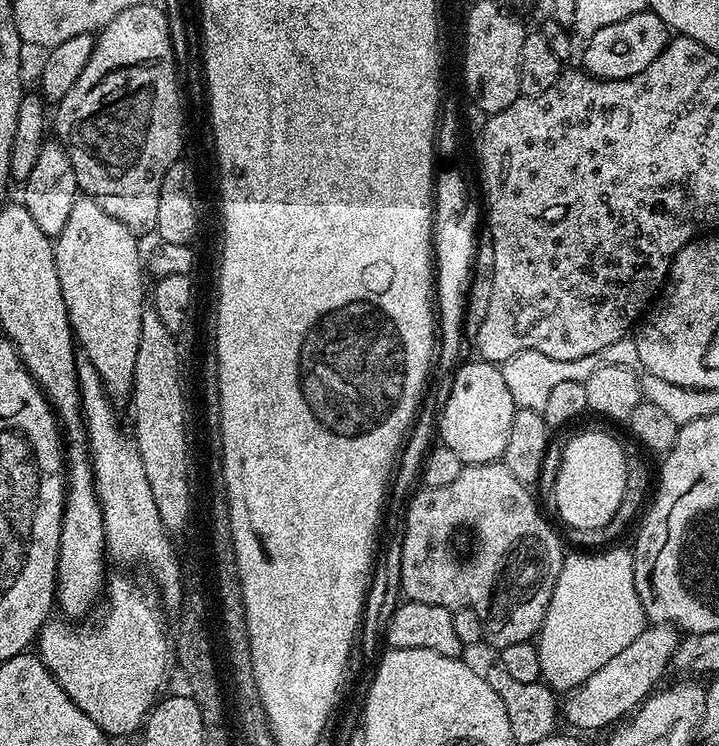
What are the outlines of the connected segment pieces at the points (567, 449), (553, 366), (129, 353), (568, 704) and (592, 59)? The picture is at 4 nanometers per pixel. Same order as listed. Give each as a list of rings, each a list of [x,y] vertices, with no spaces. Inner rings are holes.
[[[580,432],[565,442],[564,453],[560,456],[560,469],[556,472],[556,512],[568,523],[569,529],[595,532],[598,528],[604,528],[610,518],[614,518],[626,490],[629,459],[629,453],[624,453],[623,446],[608,432]]]
[[[625,338],[614,342],[614,346],[606,346],[606,350],[601,354],[590,354],[586,358],[577,360],[559,360],[558,358],[546,358],[546,354],[537,352],[523,352],[514,354],[504,364],[499,365],[502,378],[506,378],[506,386],[510,390],[510,398],[514,398],[517,408],[542,412],[546,406],[547,396],[555,385],[561,382],[583,383],[591,372],[598,370],[602,362],[606,364],[617,364],[623,368],[635,369],[640,363],[635,339]]]
[[[87,198],[77,199],[74,210],[70,212],[70,222],[66,222],[62,234],[54,240],[58,286],[62,286],[62,302],[66,302],[73,337],[78,341],[83,355],[91,361],[94,370],[98,370],[104,391],[116,402],[124,399],[127,401],[133,395],[142,316],[146,309],[146,268],[143,263],[140,265],[142,253],[137,241],[137,233],[102,210],[98,202]]]
[[[652,624],[626,646],[602,670],[598,670],[580,684],[578,688],[567,693],[562,704],[562,716],[576,728],[604,728],[607,724],[615,725],[623,721],[629,714],[649,697],[657,687],[655,685],[664,676],[664,671],[672,664],[672,655],[682,639],[681,633],[671,624]],[[616,720],[616,721],[615,721]]]
[[[650,10],[630,14],[630,18],[622,18],[622,22],[614,22],[610,26],[602,26],[602,30],[587,37],[584,48],[583,71],[597,80],[625,80],[634,78],[634,74],[642,74],[658,54],[668,45],[670,29],[658,14]]]

